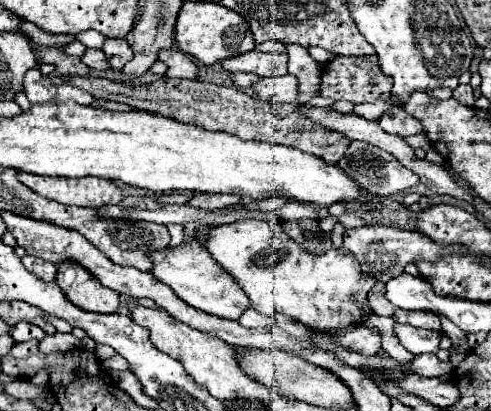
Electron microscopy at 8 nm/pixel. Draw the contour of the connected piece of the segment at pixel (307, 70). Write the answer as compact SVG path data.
M288 46L290 56L290 74L298 78L300 82L300 102L308 102L318 96L318 82L320 82L320 70L318 62L310 58L308 50L302 46Z

